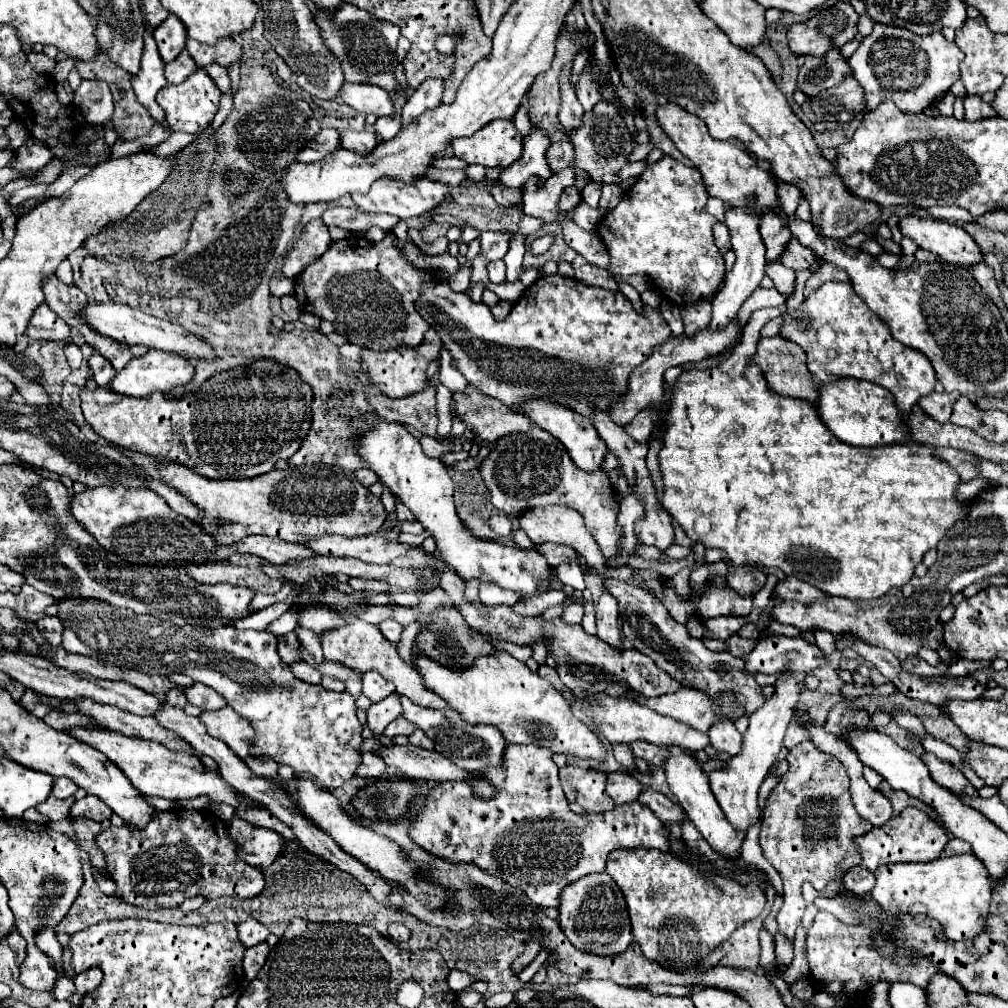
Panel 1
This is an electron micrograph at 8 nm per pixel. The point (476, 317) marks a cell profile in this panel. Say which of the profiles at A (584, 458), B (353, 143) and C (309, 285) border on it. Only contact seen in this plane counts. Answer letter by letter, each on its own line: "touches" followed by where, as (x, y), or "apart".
A: touches (555, 402)
B: apart
C: touches (418, 299)

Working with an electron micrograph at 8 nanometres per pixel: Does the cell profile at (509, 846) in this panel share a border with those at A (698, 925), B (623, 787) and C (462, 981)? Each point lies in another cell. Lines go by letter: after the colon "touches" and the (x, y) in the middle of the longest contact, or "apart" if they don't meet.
A: touches (633, 848)
B: touches (626, 803)
C: apart

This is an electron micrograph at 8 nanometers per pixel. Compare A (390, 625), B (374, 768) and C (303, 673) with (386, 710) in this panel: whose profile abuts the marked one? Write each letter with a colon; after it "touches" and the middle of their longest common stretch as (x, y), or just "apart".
A: apart
B: apart
C: apart

